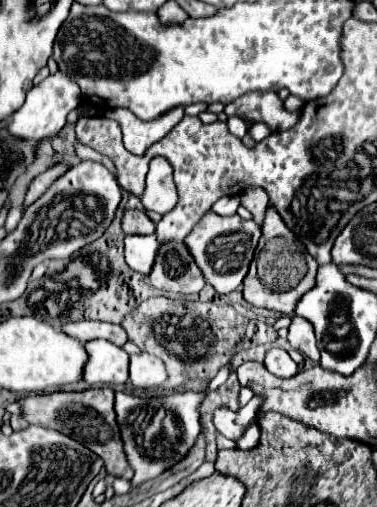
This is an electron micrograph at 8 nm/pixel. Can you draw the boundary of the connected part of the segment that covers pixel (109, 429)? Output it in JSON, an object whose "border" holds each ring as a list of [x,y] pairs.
{"border":[[[97,386],[83,392],[31,394],[31,396],[19,398],[17,404],[21,406],[23,420],[27,420],[29,424],[59,430],[65,436],[79,440],[91,452],[95,452],[105,462],[105,470],[109,476],[133,476],[131,466],[121,448],[119,428],[117,428],[115,410],[113,410],[113,390],[109,386]]]}

